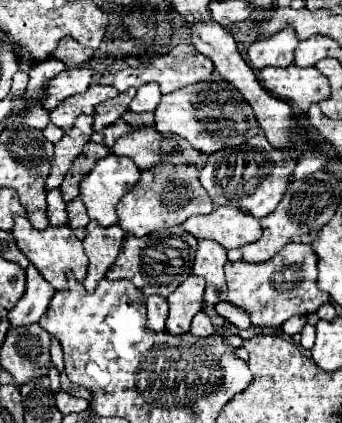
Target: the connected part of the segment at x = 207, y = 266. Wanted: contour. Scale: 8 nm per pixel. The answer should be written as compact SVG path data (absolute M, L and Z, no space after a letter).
M199 240L193 274L203 276L207 280L207 288L205 288L207 304L215 306L225 300L225 272L223 272L225 262L227 262L227 254L219 242Z

